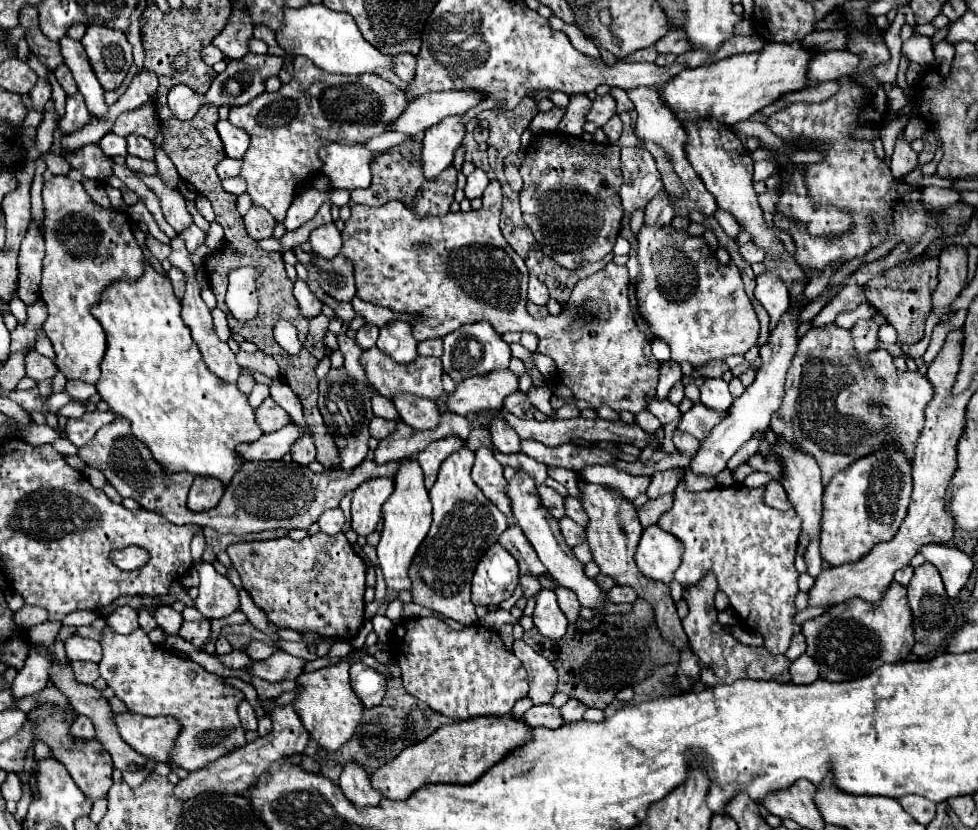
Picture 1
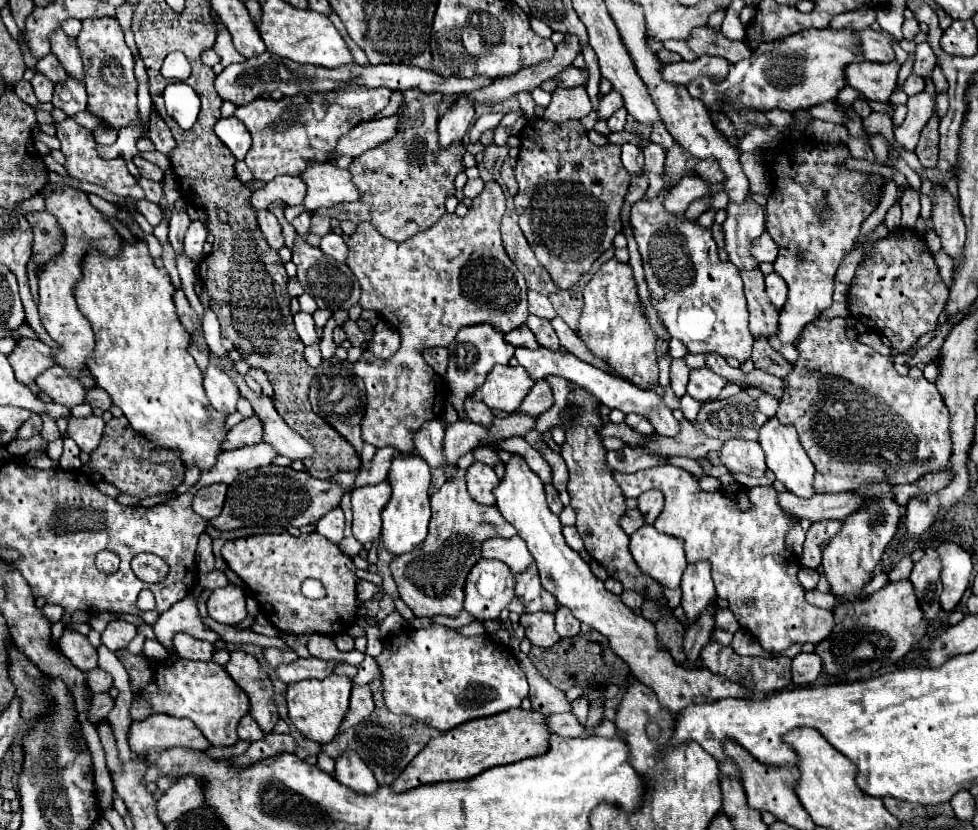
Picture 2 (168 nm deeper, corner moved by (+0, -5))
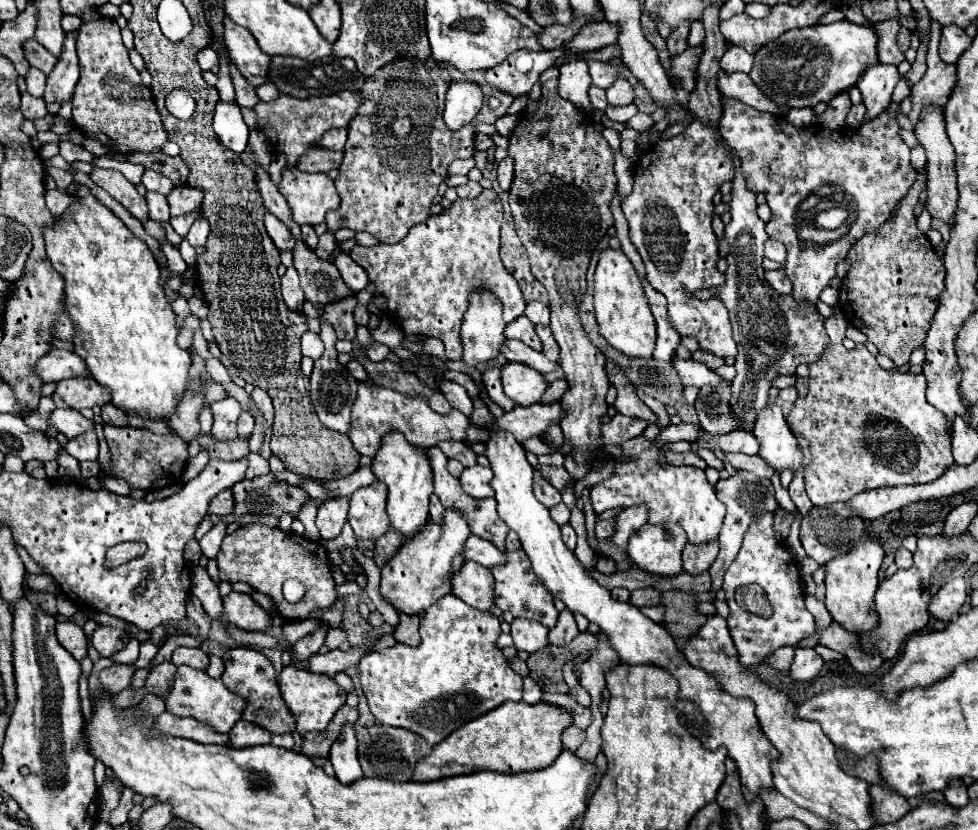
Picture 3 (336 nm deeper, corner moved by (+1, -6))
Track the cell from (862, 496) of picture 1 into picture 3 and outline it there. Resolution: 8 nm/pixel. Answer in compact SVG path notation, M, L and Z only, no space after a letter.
M863 535L863 539L847 555L839 555L825 565L827 567L825 569L827 571L825 605L827 605L827 611L831 613L833 621L839 623L845 631L863 633L863 631L871 631L877 627L879 617L875 611L873 595L879 585L879 567L883 563L883 557L885 557L883 547L877 541L869 539L869 535Z

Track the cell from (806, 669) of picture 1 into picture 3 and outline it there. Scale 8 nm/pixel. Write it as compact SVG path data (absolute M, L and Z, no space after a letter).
M797 647L795 659L791 665L791 677L795 681L809 681L819 675L821 667L823 667L823 659L815 653L815 649Z

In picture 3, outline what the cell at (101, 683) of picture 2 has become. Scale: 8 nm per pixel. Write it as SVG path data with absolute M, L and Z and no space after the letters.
M111 665L109 669L103 669L99 675L103 689L111 691L113 695L127 689L131 685L131 677L133 677L135 669L137 667L133 667L133 665Z

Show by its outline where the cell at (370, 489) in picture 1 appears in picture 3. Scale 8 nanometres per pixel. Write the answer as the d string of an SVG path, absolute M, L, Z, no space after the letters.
M375 481L351 497L349 523L357 539L379 539L391 527L389 515L385 511L387 487L381 481Z

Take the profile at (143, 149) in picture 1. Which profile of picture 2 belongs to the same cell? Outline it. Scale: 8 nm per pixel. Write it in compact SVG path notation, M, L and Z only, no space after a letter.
M136 154L136 156L132 158L132 162L136 164L136 168L140 170L140 174L142 174L144 178L150 178L150 180L162 182L162 176L164 176L164 172L162 172L162 170L160 170L156 164L152 164L152 162L144 160L140 154Z

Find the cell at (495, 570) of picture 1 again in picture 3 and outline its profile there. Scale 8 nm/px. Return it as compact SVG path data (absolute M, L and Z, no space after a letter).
M465 561L463 569L459 569L459 575L453 579L451 593L479 611L489 611L489 607L495 605L493 575L487 567L475 561Z

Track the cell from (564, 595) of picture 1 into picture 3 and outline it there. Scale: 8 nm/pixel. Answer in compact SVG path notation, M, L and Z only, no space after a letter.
M565 609L565 611L561 611L557 625L549 631L549 643L551 645L567 645L577 635L579 635L579 629L577 629L577 623L573 619L573 613Z

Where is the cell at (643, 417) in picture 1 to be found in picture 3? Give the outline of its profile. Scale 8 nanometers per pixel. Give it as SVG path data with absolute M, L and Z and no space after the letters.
M615 415L611 417L609 423L601 425L601 431L603 431L603 445L619 445L627 439L633 439L633 437L639 437L645 427L649 423L643 421L643 419L631 419L631 417L625 417L625 415Z

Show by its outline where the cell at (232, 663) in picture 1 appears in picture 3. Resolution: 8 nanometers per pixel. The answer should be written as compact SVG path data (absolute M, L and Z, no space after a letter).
M235 647L223 653L223 665L225 671L221 675L223 683L227 685L227 689L239 697L245 699L245 709L241 719L261 725L271 733L293 733L295 731L295 717L291 715L289 707L283 703L281 691L277 687L277 675L275 669L271 665L271 661L255 649L249 647Z

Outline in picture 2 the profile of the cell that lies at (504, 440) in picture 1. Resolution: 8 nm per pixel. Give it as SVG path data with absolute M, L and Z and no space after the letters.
M472 398L466 400L464 404L464 410L468 414L468 418L484 428L492 428L492 422L494 422L494 414L488 406L484 406L484 402L474 402Z

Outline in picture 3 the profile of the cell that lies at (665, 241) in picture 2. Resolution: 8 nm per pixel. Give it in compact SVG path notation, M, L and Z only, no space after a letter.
M693 119L681 135L651 145L637 159L633 191L621 203L629 223L631 243L645 263L647 281L667 297L671 325L681 335L695 337L701 349L717 357L737 355L727 307L719 297L693 301L689 293L725 283L725 275L717 271L719 241L711 229L715 209L711 199L721 183L733 177L735 167L731 163L731 151L719 143L719 137L707 123Z

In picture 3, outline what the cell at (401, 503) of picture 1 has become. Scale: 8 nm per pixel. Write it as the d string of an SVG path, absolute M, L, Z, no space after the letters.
M387 435L383 447L379 447L373 457L371 469L375 471L375 477L389 487L387 513L391 525L403 535L421 527L429 519L429 495L433 493L433 471L431 463L427 463L427 451L423 447L411 447L403 435Z

